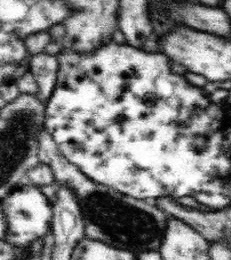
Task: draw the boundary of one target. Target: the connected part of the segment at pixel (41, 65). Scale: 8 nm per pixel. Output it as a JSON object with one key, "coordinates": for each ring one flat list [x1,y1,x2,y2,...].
{"coordinates":[[44,52,32,56,29,69,38,84,36,98,44,104,45,109,57,81,57,56,48,55]]}

